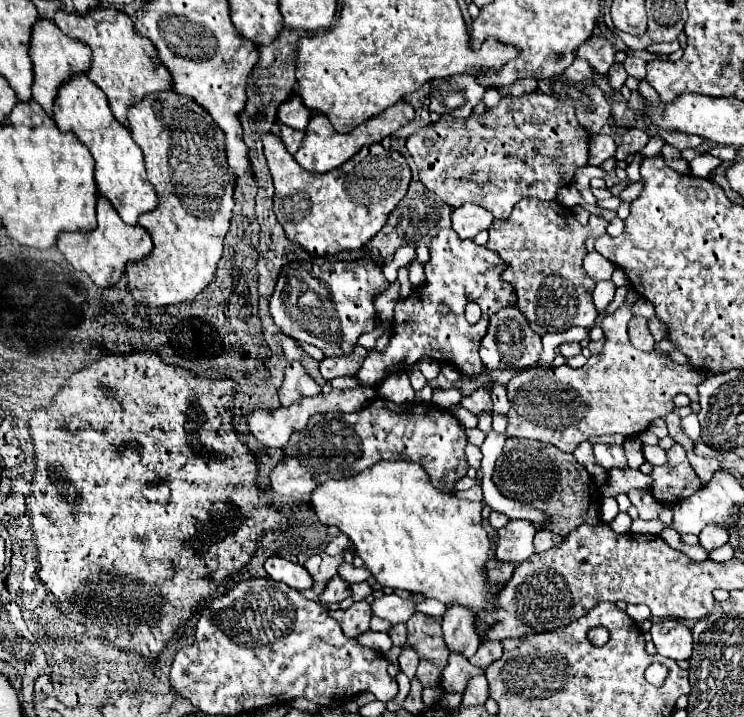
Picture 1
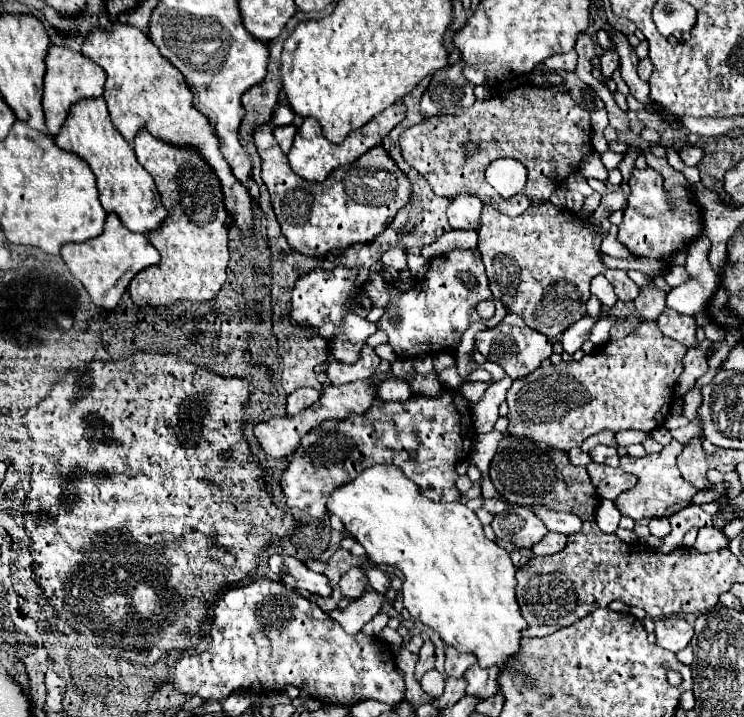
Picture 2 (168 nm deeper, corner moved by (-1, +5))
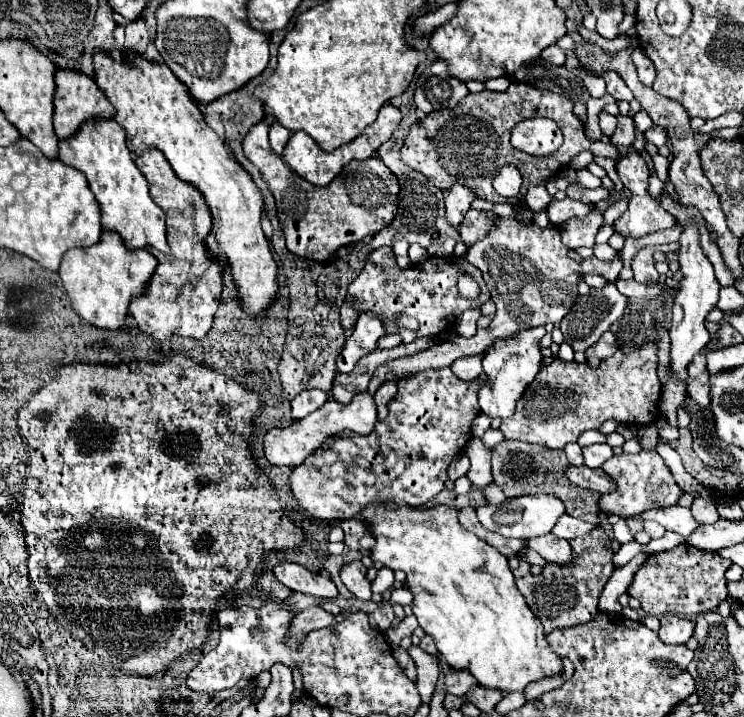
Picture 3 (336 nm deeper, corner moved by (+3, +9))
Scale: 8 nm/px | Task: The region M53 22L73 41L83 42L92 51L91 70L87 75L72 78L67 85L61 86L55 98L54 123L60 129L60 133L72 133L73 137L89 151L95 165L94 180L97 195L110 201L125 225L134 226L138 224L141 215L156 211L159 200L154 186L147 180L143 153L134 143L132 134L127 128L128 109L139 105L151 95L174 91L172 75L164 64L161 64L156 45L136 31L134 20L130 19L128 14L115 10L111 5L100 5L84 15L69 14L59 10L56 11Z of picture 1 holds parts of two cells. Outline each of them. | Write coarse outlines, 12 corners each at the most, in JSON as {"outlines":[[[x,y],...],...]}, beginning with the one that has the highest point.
{"outlines":[[[111,5],[53,22],[89,46],[113,118],[174,91],[156,45]],[[72,78],[60,133],[91,154],[97,195],[125,225],[156,211],[143,153],[104,92]]]}

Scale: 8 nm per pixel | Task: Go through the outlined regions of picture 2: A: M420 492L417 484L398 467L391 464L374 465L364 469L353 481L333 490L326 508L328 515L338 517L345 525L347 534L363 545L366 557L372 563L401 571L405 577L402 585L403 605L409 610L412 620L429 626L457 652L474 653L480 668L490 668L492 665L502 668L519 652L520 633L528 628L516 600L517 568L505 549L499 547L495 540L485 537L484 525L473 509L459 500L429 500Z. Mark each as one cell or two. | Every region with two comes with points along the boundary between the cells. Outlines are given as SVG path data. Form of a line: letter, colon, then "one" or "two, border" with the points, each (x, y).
A: one

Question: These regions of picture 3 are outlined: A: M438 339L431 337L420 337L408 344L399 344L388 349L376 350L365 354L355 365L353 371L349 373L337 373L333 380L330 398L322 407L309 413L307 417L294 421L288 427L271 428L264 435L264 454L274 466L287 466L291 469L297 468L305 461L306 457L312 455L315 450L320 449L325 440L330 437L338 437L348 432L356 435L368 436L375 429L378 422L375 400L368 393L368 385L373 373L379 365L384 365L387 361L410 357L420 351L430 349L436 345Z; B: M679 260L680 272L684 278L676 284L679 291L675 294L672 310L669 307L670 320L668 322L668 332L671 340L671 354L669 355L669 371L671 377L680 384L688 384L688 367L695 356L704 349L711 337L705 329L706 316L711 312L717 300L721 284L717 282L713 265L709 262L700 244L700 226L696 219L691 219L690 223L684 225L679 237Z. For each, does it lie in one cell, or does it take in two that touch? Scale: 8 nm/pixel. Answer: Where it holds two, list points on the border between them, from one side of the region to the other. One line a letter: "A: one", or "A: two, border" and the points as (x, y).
A: two, border (367, 392), (359, 392), (346, 403), (330, 398)
B: one

